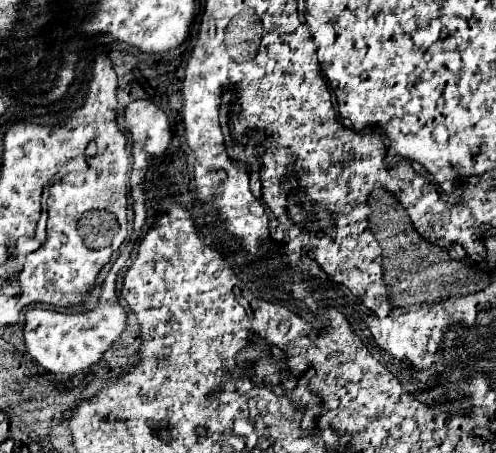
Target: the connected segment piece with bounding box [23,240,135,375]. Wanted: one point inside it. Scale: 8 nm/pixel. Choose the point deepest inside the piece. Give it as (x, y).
(67, 343)

